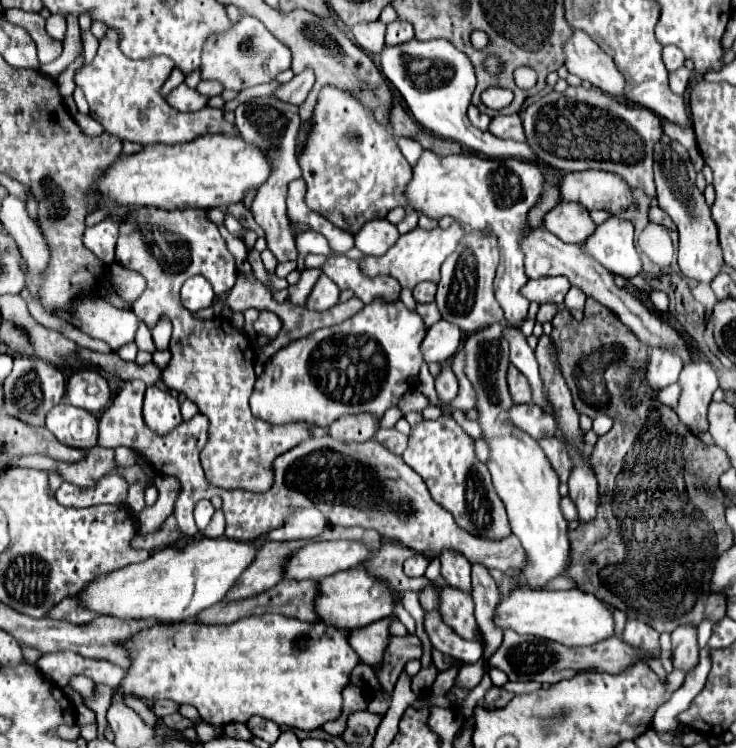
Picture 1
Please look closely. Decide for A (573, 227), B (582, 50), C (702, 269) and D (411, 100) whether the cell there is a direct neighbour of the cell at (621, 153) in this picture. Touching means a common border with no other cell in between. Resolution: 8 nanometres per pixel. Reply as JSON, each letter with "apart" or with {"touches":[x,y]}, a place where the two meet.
{"A":"apart","B":{"touches":[607,93]},"C":{"touches":[653,164]},"D":{"touches":[532,151]}}

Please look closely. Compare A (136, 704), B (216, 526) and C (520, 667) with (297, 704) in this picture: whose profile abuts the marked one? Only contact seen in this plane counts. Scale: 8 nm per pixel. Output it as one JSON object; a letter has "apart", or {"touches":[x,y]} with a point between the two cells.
{"A":{"touches":[139,697]},"B":"apart","C":"apart"}

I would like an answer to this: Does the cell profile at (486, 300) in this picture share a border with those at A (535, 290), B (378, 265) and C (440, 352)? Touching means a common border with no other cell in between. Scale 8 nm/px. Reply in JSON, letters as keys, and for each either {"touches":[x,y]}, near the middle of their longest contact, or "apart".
{"A":"apart","B":{"touches":[450,255]},"C":{"touches":[455,325]}}

